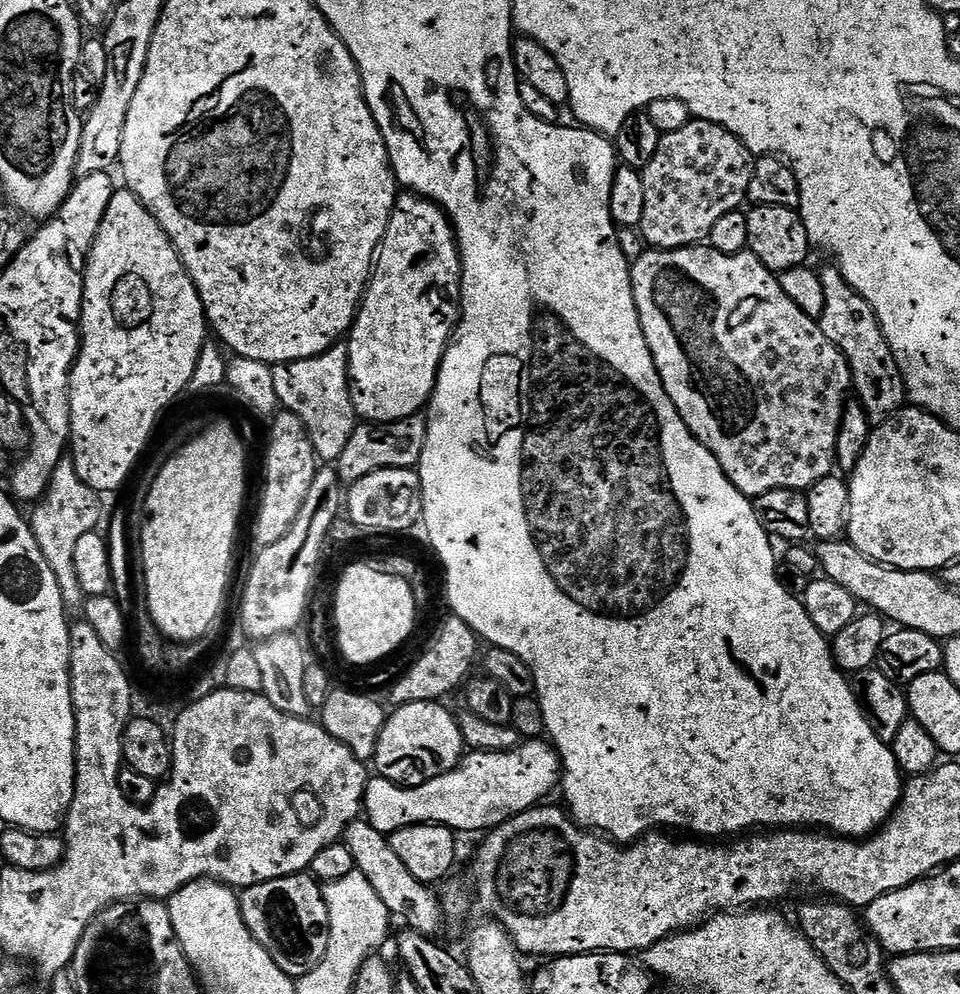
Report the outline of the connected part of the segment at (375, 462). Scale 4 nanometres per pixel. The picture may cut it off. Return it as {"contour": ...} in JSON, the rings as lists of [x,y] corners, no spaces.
{"contour":[[[420,414],[414,415],[408,420],[395,420],[385,424],[357,423],[354,434],[350,434],[350,442],[346,442],[346,450],[342,450],[339,460],[335,461],[334,468],[340,471],[341,478],[348,486],[366,478],[366,474],[374,474],[378,470],[415,469],[422,458],[427,433],[425,417]]]}

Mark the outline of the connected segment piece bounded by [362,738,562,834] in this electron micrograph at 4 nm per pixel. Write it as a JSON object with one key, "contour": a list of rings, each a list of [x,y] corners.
{"contour":[[[528,738],[509,752],[469,751],[454,770],[426,782],[422,786],[403,788],[400,784],[373,775],[364,791],[363,815],[374,826],[374,830],[391,834],[406,826],[415,824],[444,824],[457,834],[491,830],[506,822],[512,816],[525,812],[527,808],[537,807],[543,796],[552,792],[552,787],[562,780],[562,761],[553,745],[544,738]]]}

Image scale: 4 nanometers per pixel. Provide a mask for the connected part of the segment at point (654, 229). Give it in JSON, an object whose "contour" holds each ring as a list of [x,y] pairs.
{"contour":[[[692,118],[689,119],[686,126],[682,126],[682,130],[663,133],[658,142],[658,150],[654,150],[654,158],[650,158],[648,165],[642,169],[642,191],[646,202],[643,203],[642,222],[640,223],[638,232],[639,235],[644,235],[644,240],[648,243],[645,245],[652,250],[663,250],[666,248],[691,248],[701,242],[707,241],[710,230],[714,230],[714,222],[718,222],[718,218],[722,218],[722,214],[730,214],[737,211],[741,207],[740,203],[743,205],[747,201],[753,163],[753,152],[737,136],[730,134],[730,130],[726,130],[714,122]]]}

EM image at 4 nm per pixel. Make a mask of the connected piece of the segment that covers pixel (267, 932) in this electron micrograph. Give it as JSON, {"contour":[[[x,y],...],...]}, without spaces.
{"contour":[[[311,875],[283,876],[239,893],[242,918],[254,938],[287,976],[299,978],[322,962],[330,934],[324,889]]]}

